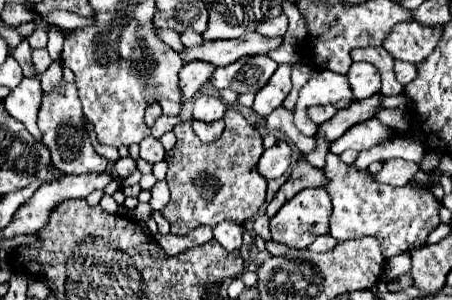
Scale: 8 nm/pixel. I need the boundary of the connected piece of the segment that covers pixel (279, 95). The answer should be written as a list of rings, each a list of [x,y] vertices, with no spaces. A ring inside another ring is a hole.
[[[283,63],[277,67],[277,71],[269,79],[269,83],[255,95],[253,111],[261,117],[269,115],[273,109],[283,105],[289,91],[291,91],[291,65]]]

